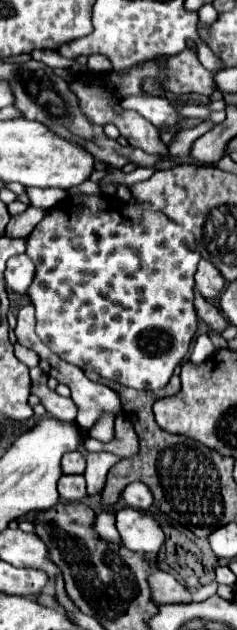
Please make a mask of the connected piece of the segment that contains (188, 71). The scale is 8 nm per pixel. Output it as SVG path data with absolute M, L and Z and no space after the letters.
M184 51L180 55L174 55L168 59L168 83L160 83L162 91L166 93L202 93L202 95L212 95L218 87L214 81L214 73L204 69L204 65L198 59L196 51Z

